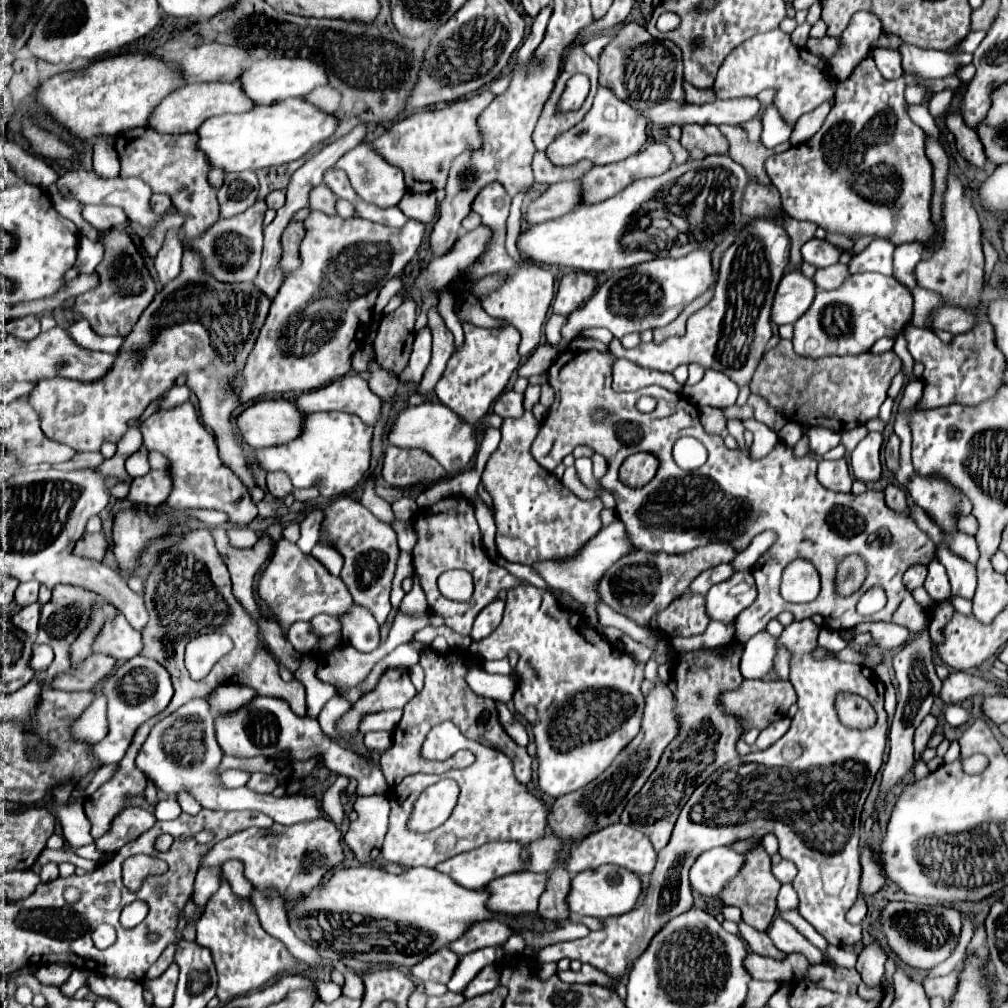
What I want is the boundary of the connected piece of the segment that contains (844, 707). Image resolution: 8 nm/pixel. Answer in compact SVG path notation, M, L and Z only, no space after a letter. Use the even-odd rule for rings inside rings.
M852 694L838 696L836 710L840 720L852 728L868 728L876 722L876 714L872 706L860 696L852 696Z

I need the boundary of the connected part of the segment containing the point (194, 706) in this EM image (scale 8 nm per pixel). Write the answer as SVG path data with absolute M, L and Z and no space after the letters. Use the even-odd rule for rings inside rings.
M190 700L180 706L170 716L162 718L150 732L148 740L142 744L136 766L162 790L164 794L176 794L180 790L192 792L196 800L208 810L256 810L268 814L274 822L290 826L298 822L312 822L320 820L326 814L322 812L320 802L314 796L282 796L274 798L270 794L256 794L248 788L226 790L220 786L218 776L212 770L218 766L222 758L222 748L216 742L216 728L214 728L214 714L206 700Z

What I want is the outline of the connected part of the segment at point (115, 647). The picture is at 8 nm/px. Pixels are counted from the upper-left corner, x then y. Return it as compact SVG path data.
M106 606L106 614L108 614L108 620L96 638L94 652L110 654L120 662L126 662L126 660L138 656L144 650L142 634L132 630L132 626L126 622L124 614L120 614L116 608Z

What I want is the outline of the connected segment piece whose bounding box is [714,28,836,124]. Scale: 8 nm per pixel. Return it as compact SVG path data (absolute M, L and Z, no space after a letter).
M780 28L764 34L756 34L738 48L734 48L724 64L718 70L714 92L717 99L740 98L740 96L756 96L758 92L774 88L776 90L776 106L780 114L796 124L796 120L812 112L824 100L830 100L836 90L836 80L826 76L818 58L814 58L806 48L796 48L790 42L790 36Z

